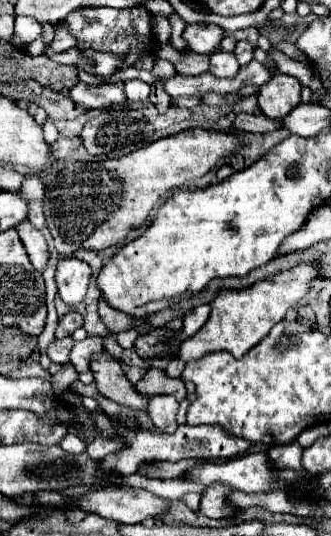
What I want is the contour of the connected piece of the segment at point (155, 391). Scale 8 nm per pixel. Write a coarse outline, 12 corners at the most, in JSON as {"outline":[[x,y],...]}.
{"outline":[[148,368],[134,384],[144,396],[170,394],[178,402],[186,398],[182,380]]}

